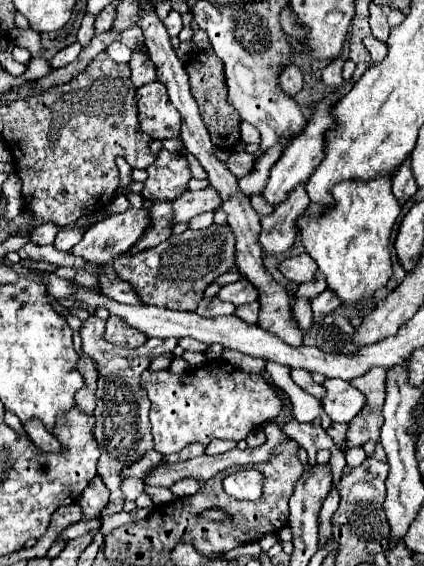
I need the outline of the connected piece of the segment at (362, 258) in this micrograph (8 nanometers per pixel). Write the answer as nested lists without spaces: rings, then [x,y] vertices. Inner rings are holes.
[[[379,177],[373,181],[343,181],[333,187],[335,207],[321,219],[299,217],[301,241],[305,251],[315,259],[325,275],[327,287],[339,297],[343,307],[355,307],[385,287],[393,275],[389,239],[399,217],[399,203],[391,193],[391,179]]]

